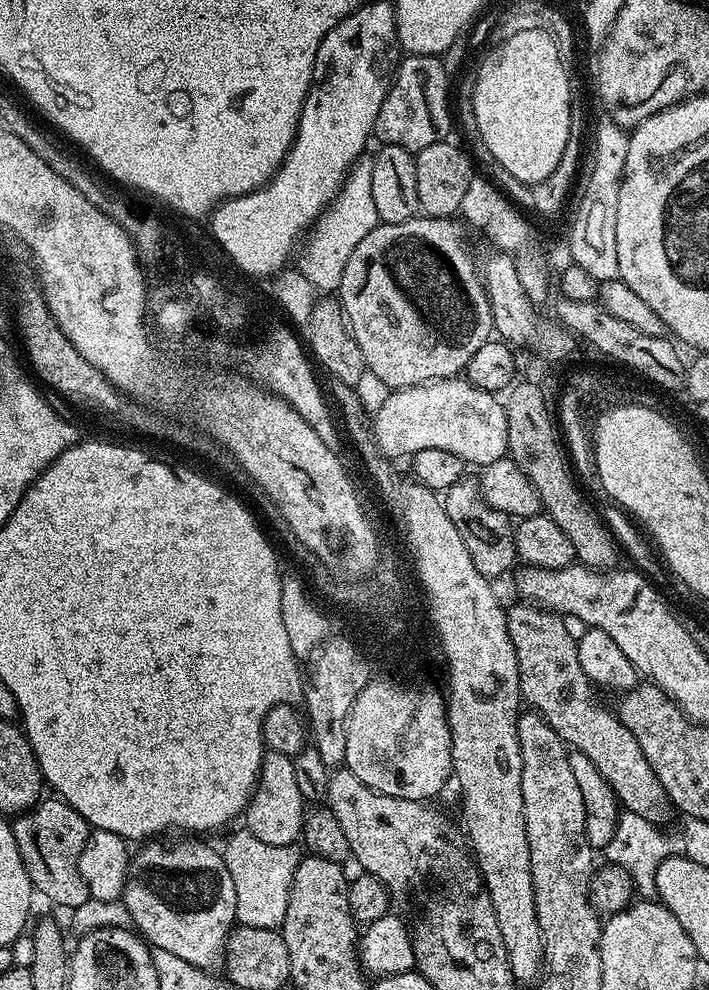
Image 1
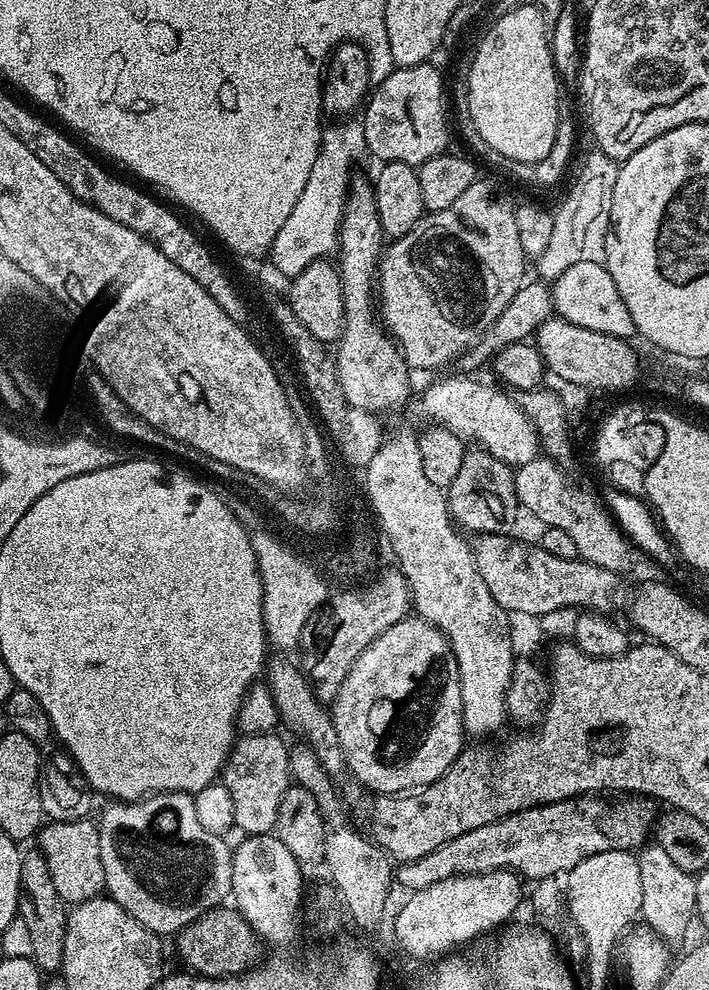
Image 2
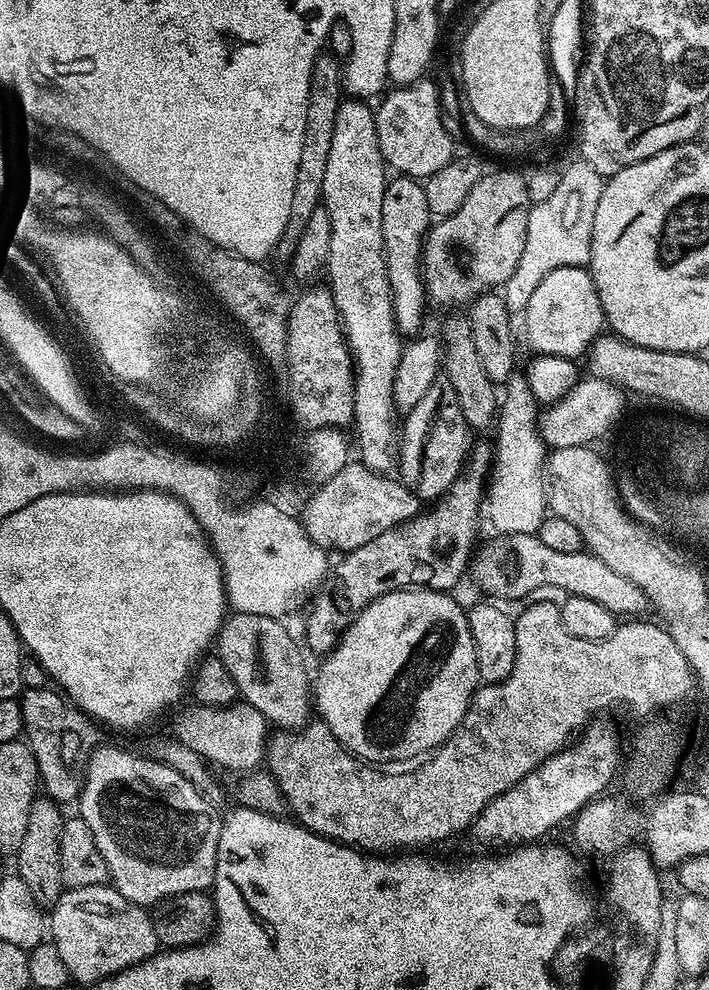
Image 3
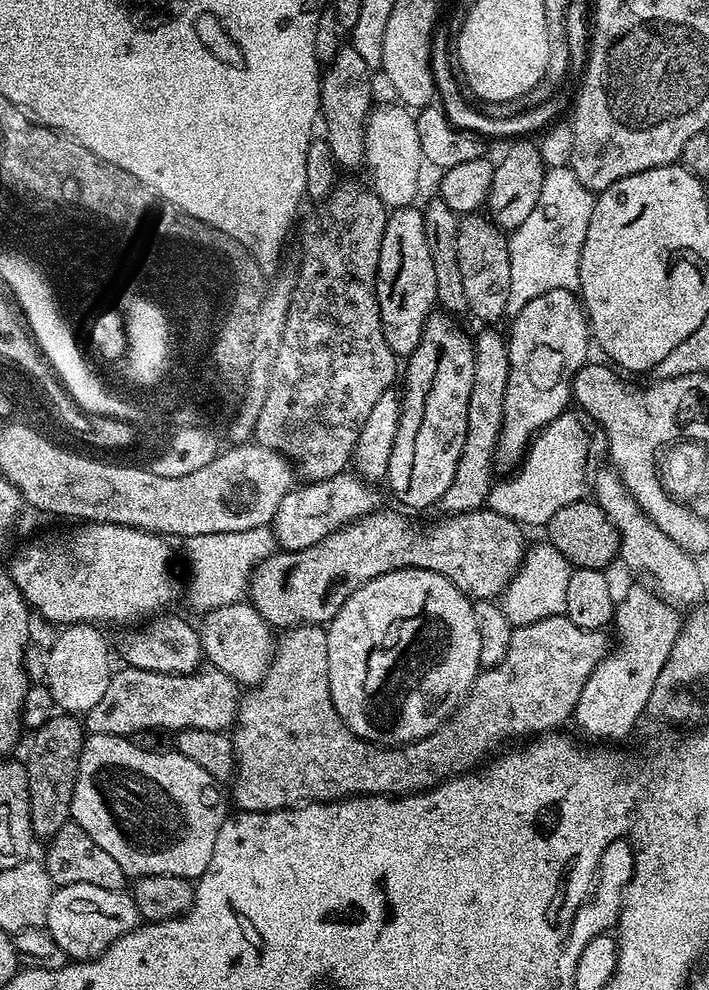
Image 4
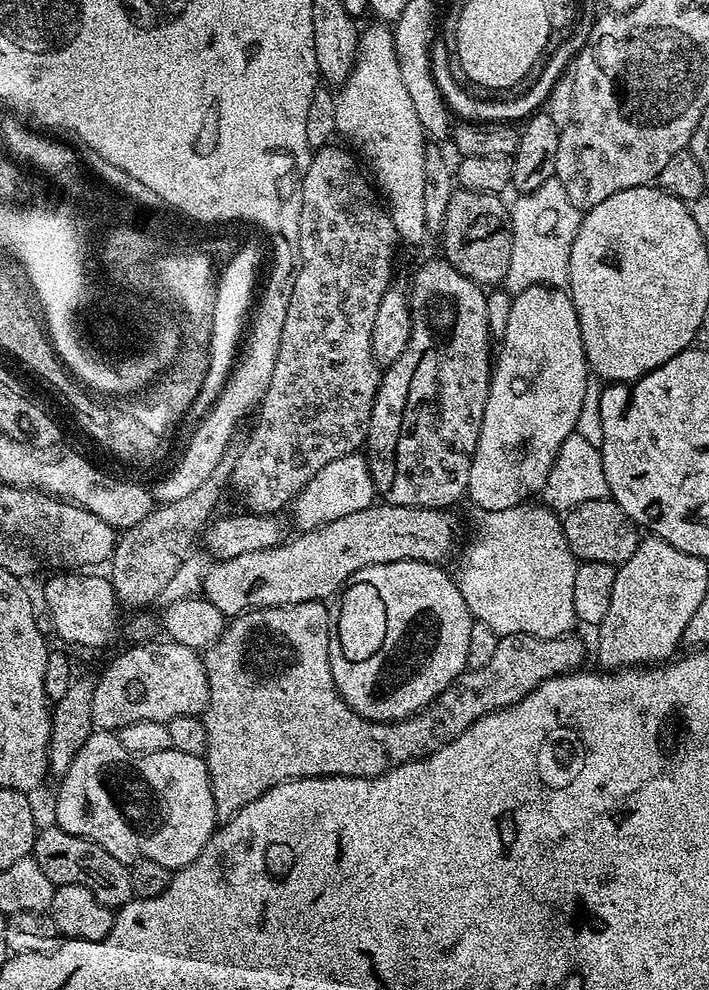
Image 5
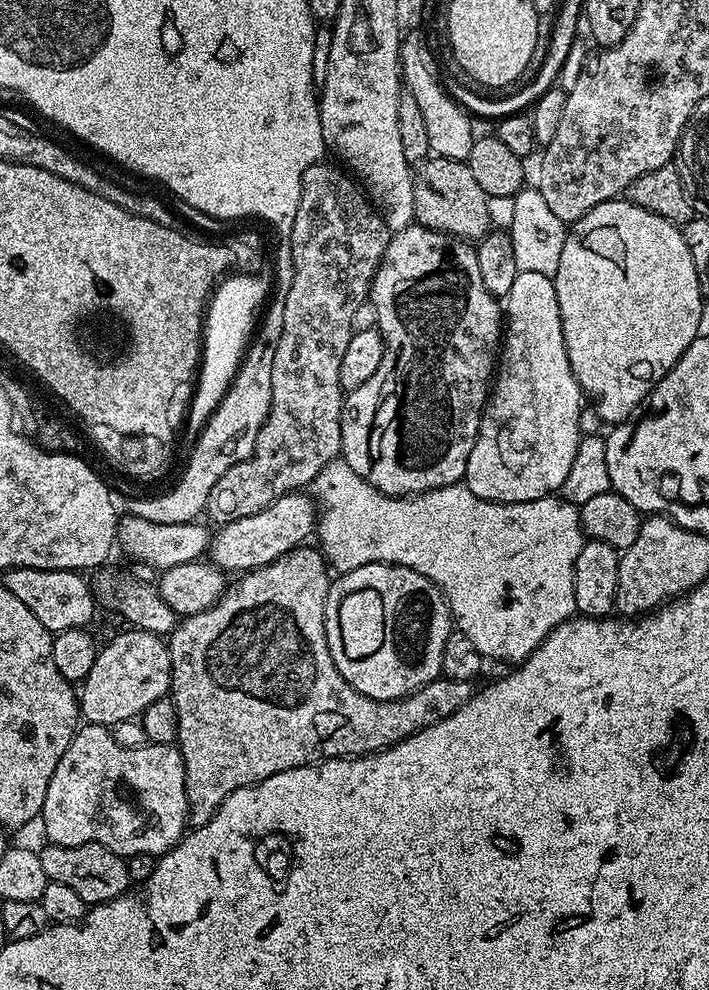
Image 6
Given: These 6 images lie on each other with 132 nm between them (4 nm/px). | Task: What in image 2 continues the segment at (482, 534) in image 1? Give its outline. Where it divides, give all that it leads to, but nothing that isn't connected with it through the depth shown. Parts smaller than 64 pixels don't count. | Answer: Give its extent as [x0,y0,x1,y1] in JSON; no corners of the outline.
[446,446,518,534]

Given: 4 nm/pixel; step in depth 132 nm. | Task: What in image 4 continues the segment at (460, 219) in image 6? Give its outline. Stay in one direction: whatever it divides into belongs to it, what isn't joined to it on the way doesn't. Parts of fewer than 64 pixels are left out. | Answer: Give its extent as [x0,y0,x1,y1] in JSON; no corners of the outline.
[458,214,510,326]

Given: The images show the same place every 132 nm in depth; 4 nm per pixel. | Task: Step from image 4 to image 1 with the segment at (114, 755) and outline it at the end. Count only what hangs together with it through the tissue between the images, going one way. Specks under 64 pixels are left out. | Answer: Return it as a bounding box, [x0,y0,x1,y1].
[122,838,237,974]

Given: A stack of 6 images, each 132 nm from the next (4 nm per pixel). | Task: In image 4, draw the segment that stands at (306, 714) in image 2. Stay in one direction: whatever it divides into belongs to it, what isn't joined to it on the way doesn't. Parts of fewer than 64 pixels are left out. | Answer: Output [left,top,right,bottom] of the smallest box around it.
[198,602,274,686]

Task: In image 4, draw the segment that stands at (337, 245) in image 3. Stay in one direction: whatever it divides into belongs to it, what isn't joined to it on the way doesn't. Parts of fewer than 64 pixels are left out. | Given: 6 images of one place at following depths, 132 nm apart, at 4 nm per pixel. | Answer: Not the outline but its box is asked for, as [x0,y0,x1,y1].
[318,46,374,169]

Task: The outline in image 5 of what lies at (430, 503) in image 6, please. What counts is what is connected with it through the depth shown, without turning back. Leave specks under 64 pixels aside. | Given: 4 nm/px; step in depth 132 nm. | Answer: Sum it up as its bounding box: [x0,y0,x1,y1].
[454,502,578,638]

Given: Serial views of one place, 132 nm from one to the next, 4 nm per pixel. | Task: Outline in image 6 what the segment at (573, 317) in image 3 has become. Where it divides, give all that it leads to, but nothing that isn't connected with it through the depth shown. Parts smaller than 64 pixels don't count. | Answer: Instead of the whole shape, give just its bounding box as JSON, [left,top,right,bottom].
[463,271,582,504]

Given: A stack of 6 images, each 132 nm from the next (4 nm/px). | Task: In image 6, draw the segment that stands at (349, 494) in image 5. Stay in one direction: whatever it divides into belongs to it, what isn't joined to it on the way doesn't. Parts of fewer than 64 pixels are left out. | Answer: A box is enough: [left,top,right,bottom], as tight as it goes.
[207,490,318,574]

